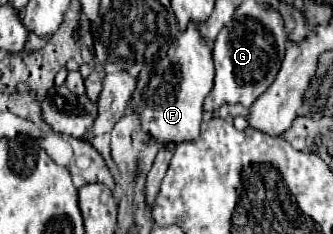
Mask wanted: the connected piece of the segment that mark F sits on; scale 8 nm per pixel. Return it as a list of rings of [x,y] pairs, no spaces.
[[[191,24],[177,36],[173,46],[169,48],[167,58],[157,62],[149,84],[137,82],[137,88],[129,100],[129,110],[135,110],[137,116],[141,116],[145,132],[149,132],[149,136],[153,136],[157,144],[165,146],[169,142],[193,142],[199,136],[203,100],[213,88],[213,72],[211,48],[201,40],[197,24]]]

